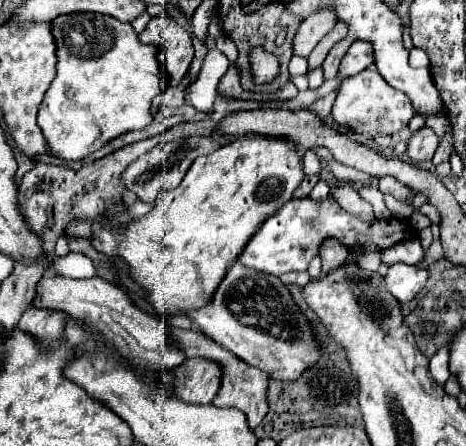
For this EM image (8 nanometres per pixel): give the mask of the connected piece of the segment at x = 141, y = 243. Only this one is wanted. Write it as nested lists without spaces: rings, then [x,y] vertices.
[[[260,134],[240,136],[234,142],[220,146],[212,154],[196,158],[182,184],[174,190],[160,192],[152,212],[144,218],[128,222],[126,232],[120,238],[106,228],[94,228],[90,234],[90,244],[102,254],[110,258],[122,256],[130,264],[132,280],[148,290],[146,300],[160,316],[204,306],[210,300],[210,294],[214,294],[222,274],[226,274],[230,262],[234,262],[242,252],[246,238],[250,238],[256,226],[262,224],[262,218],[274,214],[274,210],[282,208],[292,198],[292,192],[306,176],[302,168],[302,152],[292,140]]]

